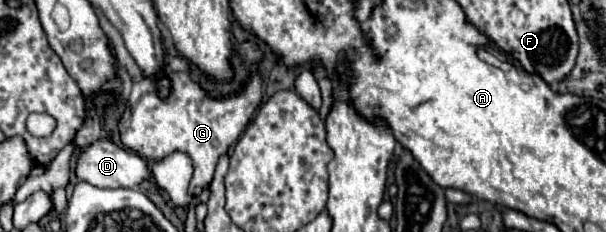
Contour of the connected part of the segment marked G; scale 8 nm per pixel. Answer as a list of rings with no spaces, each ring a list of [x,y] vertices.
[[[166,53],[166,75],[172,79],[172,93],[168,99],[160,99],[156,95],[156,87],[152,79],[142,79],[132,85],[132,101],[128,103],[122,119],[120,119],[120,137],[122,143],[142,155],[144,159],[164,159],[174,151],[182,151],[192,159],[194,175],[188,187],[188,195],[194,197],[202,189],[206,189],[214,177],[216,163],[220,155],[228,153],[230,145],[238,141],[240,133],[246,129],[254,111],[262,99],[262,77],[254,73],[246,83],[240,95],[228,99],[212,99],[208,93],[190,79],[188,61],[184,57],[170,57]]]

